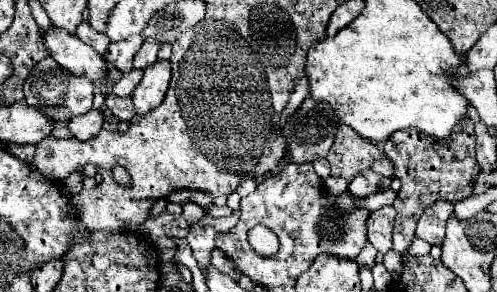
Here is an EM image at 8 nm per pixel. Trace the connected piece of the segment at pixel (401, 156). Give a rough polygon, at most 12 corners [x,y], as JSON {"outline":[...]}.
{"outline":[[402,129],[384,145],[402,181],[393,250],[406,253],[436,201],[472,195],[476,135],[454,141]]}

